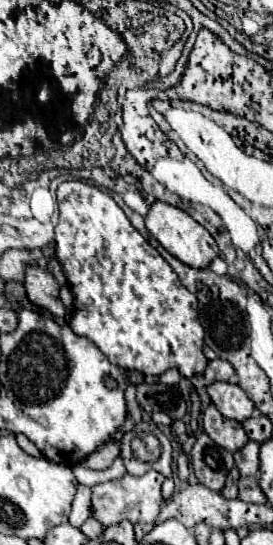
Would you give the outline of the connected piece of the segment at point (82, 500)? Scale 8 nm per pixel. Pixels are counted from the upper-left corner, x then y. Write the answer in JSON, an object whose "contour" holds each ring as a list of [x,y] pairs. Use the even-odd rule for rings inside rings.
{"contour":[[[80,485],[78,487],[78,493],[74,497],[74,503],[72,503],[70,523],[74,527],[80,527],[90,515],[92,515],[92,491],[90,491],[90,487]]]}

